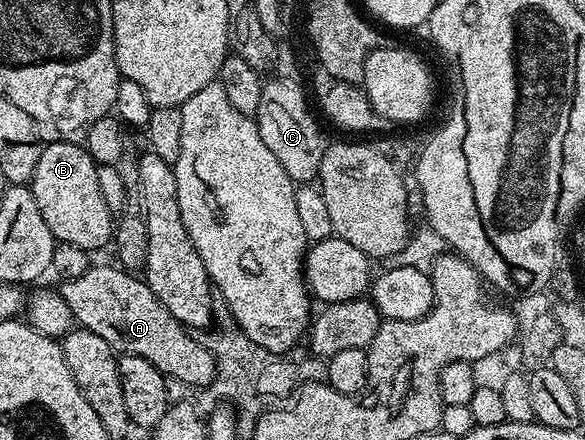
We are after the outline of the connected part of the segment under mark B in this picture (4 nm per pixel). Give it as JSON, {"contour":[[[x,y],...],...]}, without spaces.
{"contour":[[[72,141],[43,144],[40,163],[36,163],[34,178],[28,184],[55,242],[87,251],[111,244],[116,221],[108,203],[104,203],[104,195],[100,195],[98,166],[81,144]]]}

